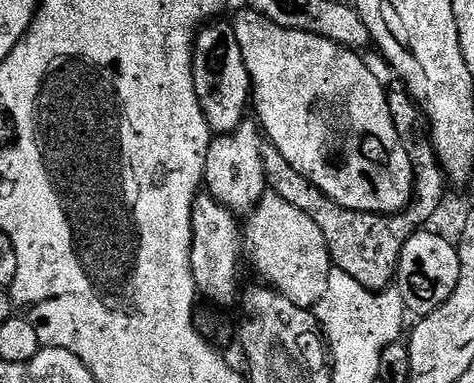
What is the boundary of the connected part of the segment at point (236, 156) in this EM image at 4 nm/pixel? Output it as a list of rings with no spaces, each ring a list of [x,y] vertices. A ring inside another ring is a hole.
[[[246,119],[230,133],[214,136],[209,143],[205,160],[205,179],[208,196],[231,210],[235,215],[248,215],[265,198],[265,168],[263,167],[263,133],[258,122]],[[242,213],[242,214],[241,214]]]

